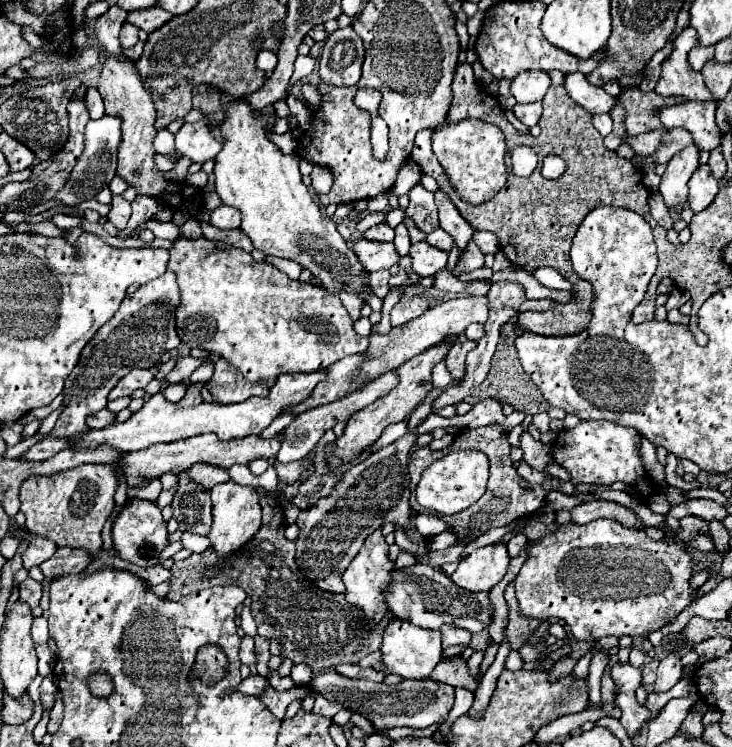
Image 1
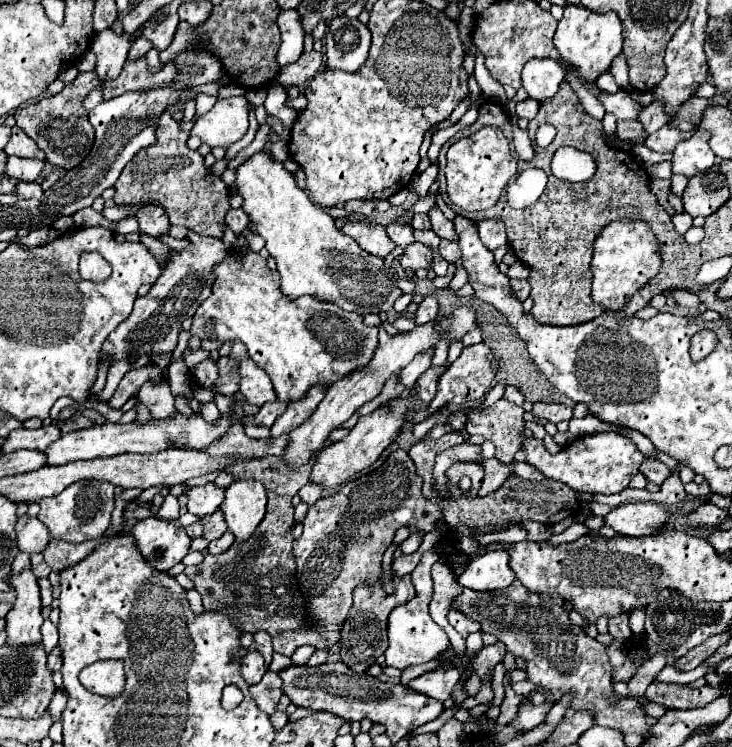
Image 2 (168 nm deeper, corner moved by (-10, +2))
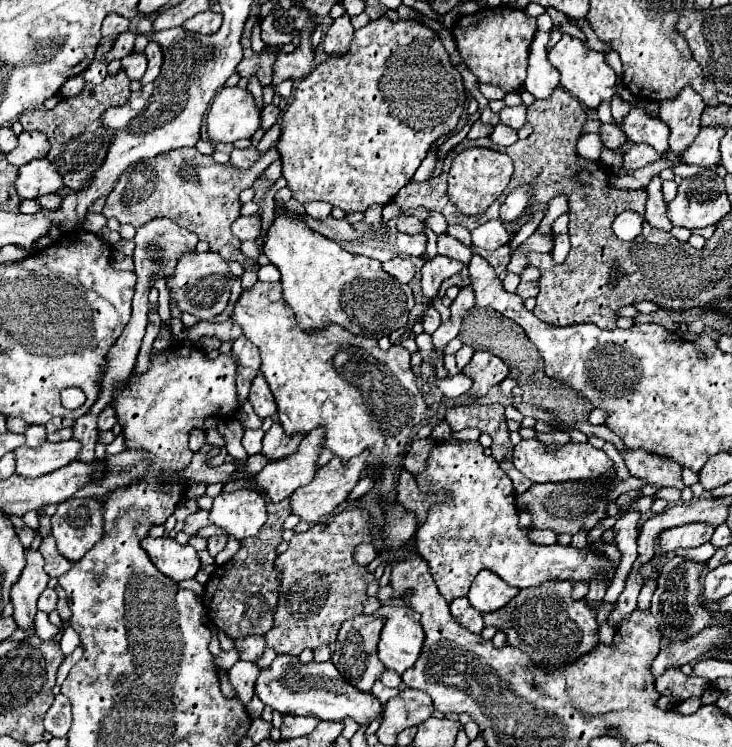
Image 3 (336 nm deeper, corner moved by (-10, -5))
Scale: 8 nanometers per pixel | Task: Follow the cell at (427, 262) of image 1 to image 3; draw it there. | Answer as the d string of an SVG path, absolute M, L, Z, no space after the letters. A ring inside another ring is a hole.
M396 257L392 261L382 263L382 269L392 275L398 283L408 283L414 277L414 265L408 257Z

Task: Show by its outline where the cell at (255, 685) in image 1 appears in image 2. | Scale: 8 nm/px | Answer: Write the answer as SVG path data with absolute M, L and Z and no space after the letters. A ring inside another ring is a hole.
M246 654L242 658L242 676L248 684L258 684L266 672L264 658L260 654Z

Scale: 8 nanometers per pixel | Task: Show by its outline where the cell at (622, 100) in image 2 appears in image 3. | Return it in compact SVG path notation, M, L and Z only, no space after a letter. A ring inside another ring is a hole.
M636 99L630 103L630 115L624 119L624 131L626 131L628 141L646 143L654 147L658 153L666 153L670 129L660 119L650 117L646 111L638 109L638 105L634 103Z

